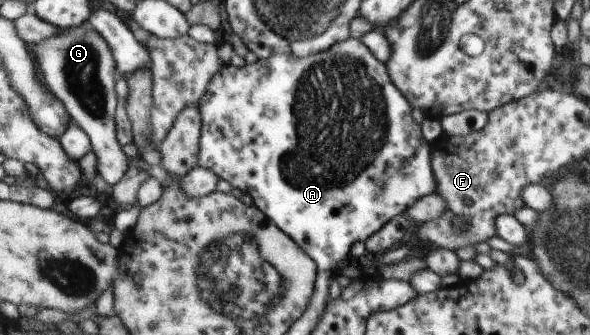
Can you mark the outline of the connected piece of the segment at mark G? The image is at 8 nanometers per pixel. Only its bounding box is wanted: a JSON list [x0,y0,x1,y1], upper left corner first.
[32,24,130,190]

